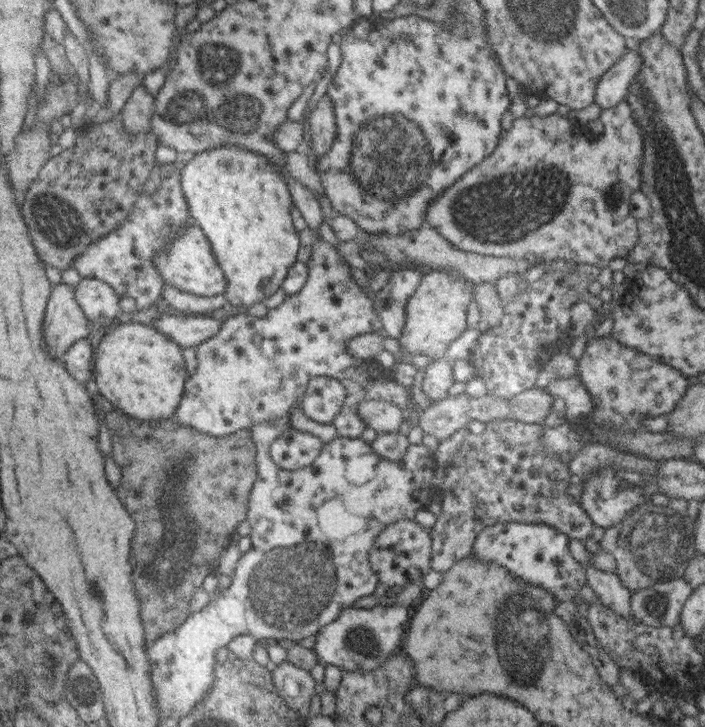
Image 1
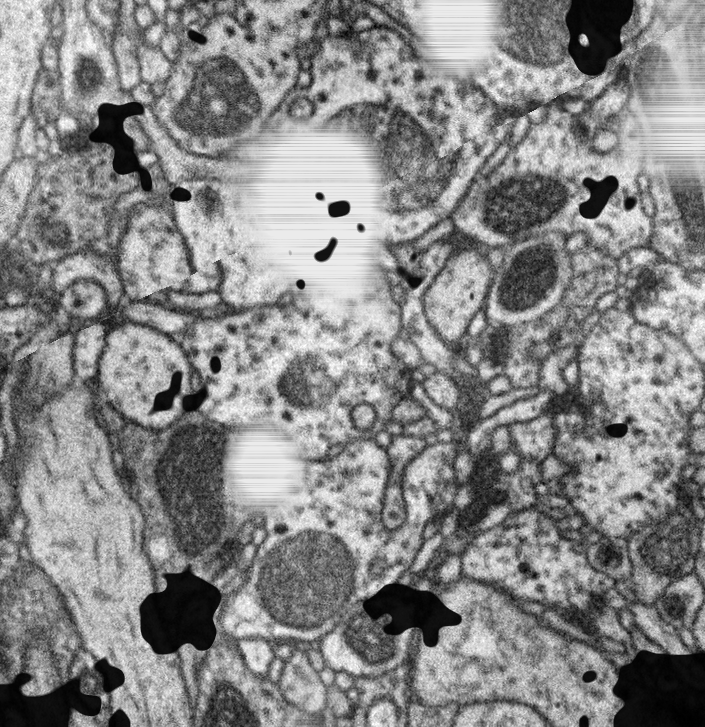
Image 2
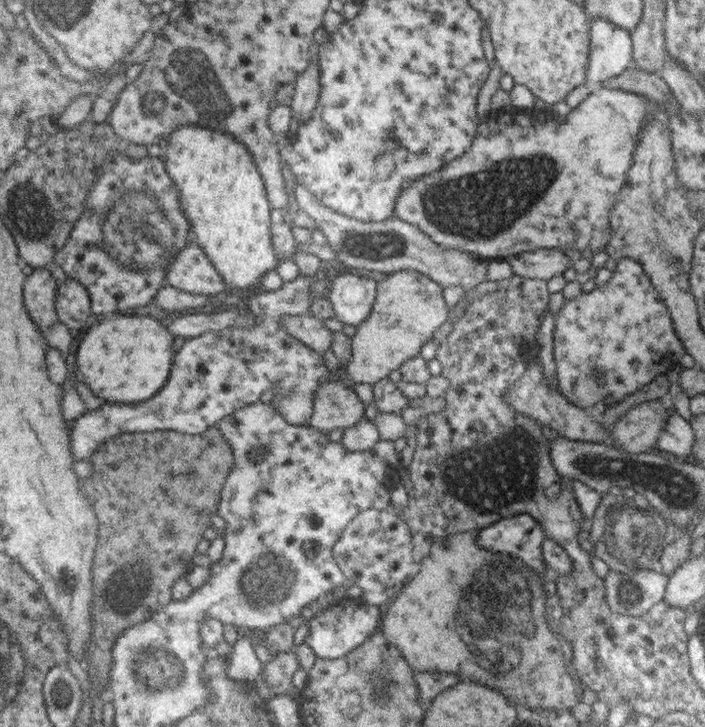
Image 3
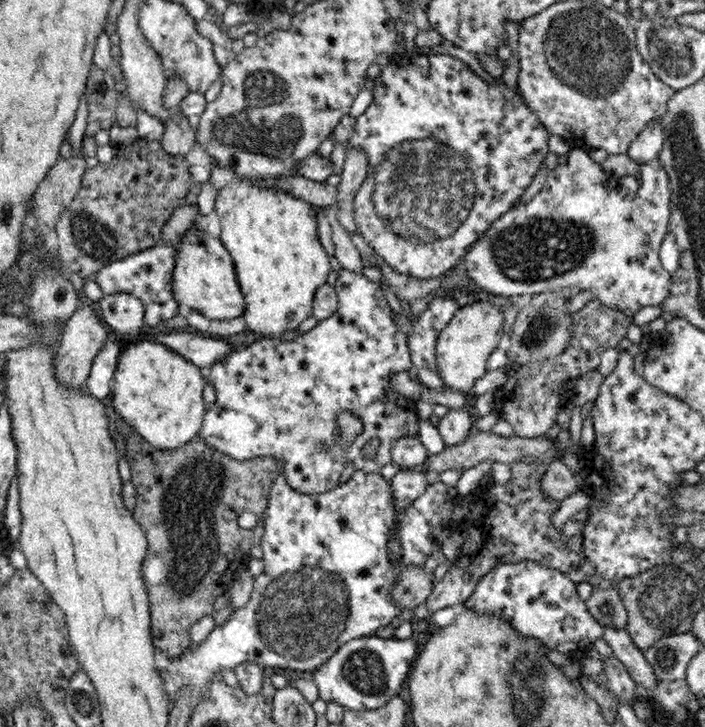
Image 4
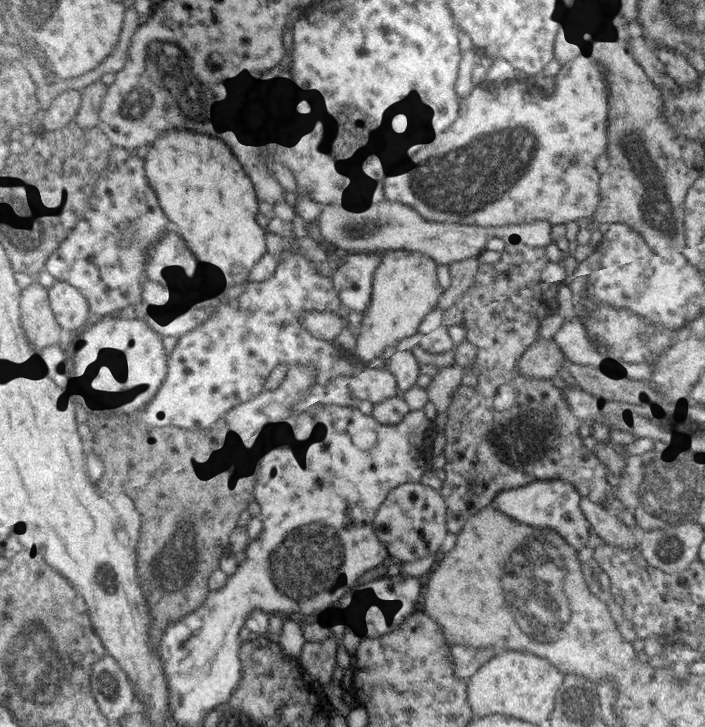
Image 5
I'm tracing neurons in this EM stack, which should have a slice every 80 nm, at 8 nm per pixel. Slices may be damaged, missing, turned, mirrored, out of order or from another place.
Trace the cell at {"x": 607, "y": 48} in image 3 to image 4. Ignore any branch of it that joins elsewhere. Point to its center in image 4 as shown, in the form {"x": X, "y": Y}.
{"x": 647, "y": 146}

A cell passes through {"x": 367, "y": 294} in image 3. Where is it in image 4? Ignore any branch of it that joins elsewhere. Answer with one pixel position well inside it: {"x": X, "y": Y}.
{"x": 423, "y": 338}

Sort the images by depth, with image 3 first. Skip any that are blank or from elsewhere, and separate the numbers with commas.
3, 5, 1, 4, 2

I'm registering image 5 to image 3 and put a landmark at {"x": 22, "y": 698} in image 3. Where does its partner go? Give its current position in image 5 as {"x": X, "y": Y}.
{"x": 70, "y": 696}

